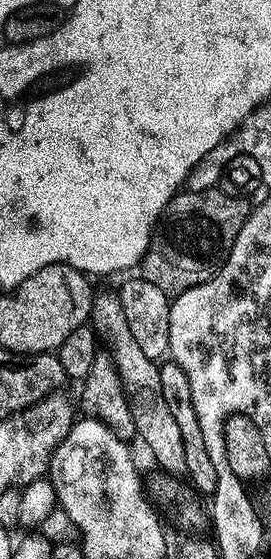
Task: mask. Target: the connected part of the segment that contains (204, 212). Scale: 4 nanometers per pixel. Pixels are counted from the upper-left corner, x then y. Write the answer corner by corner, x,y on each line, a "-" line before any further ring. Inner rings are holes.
222,189
180,191
163,208
141,262
141,276
168,295
178,295
205,283
227,262
237,235
247,221
249,201
225,195

